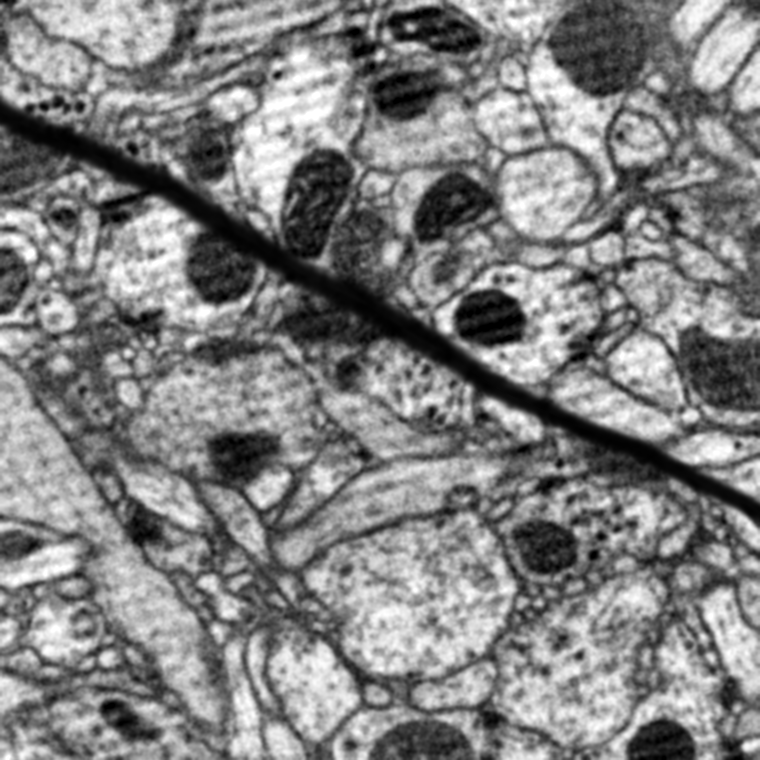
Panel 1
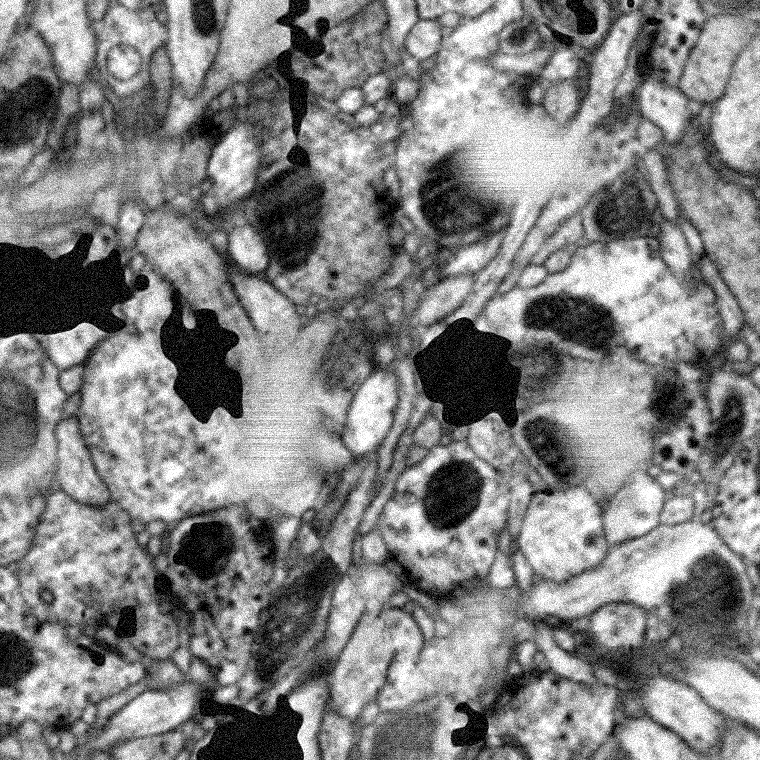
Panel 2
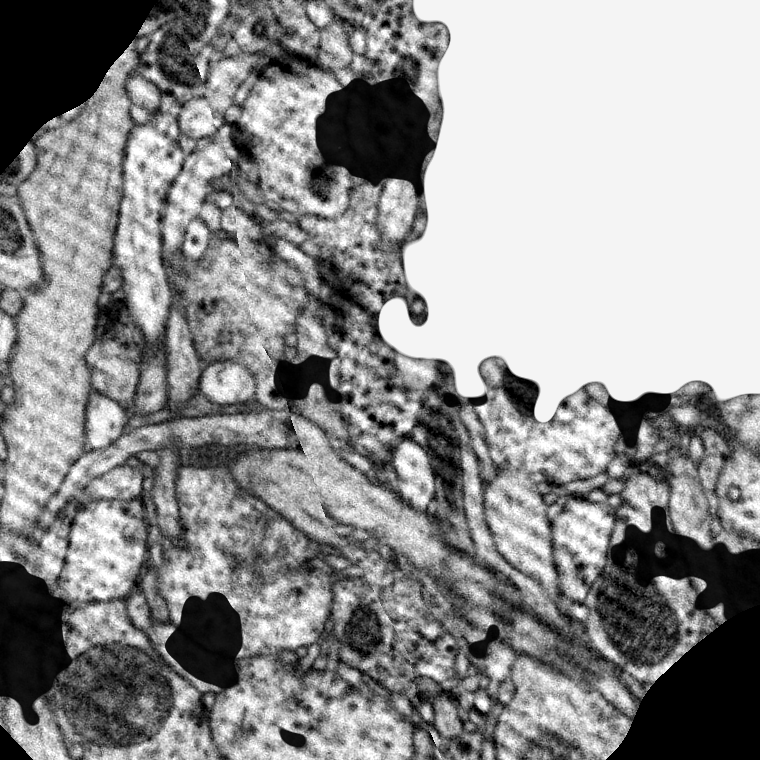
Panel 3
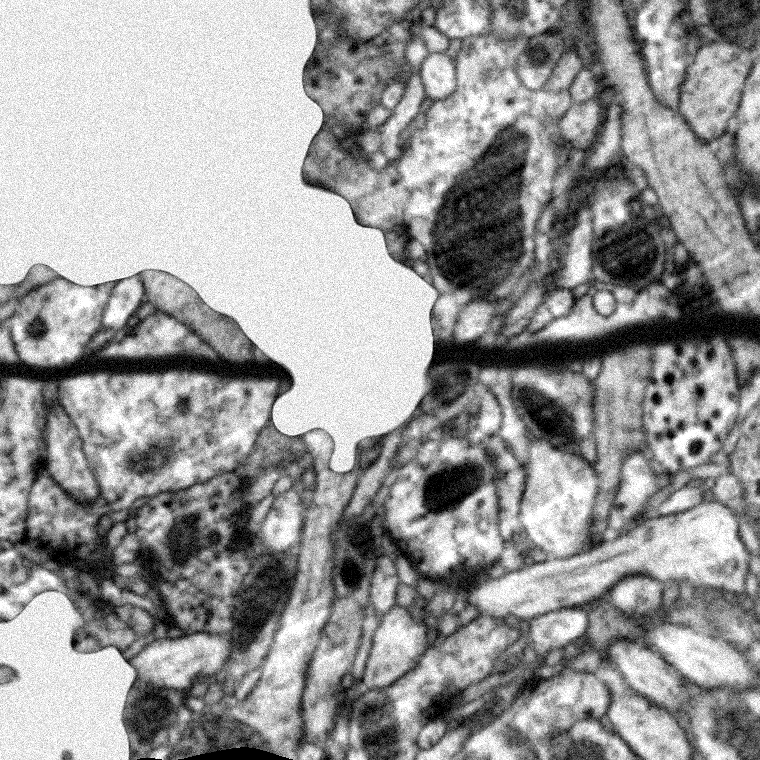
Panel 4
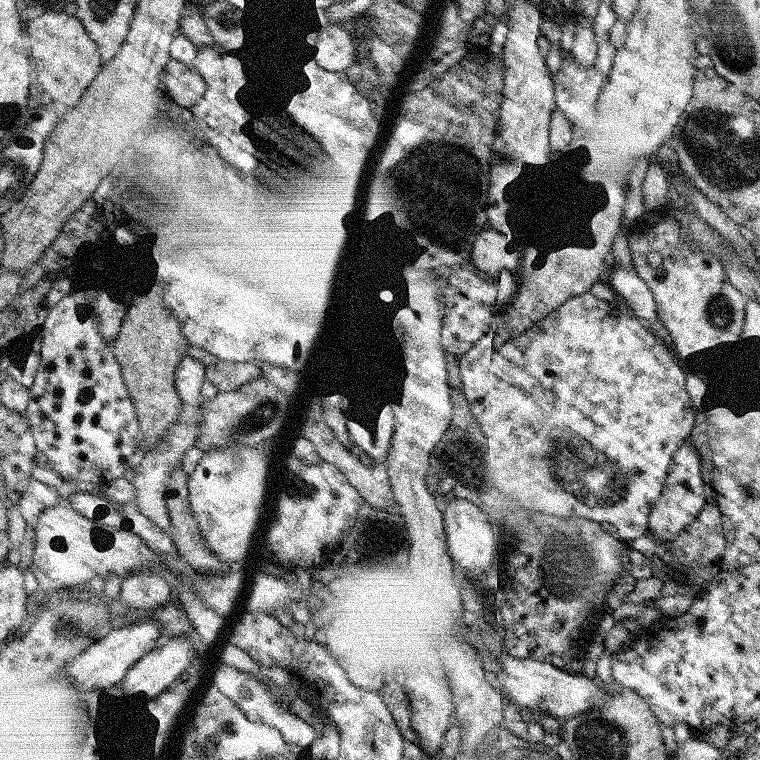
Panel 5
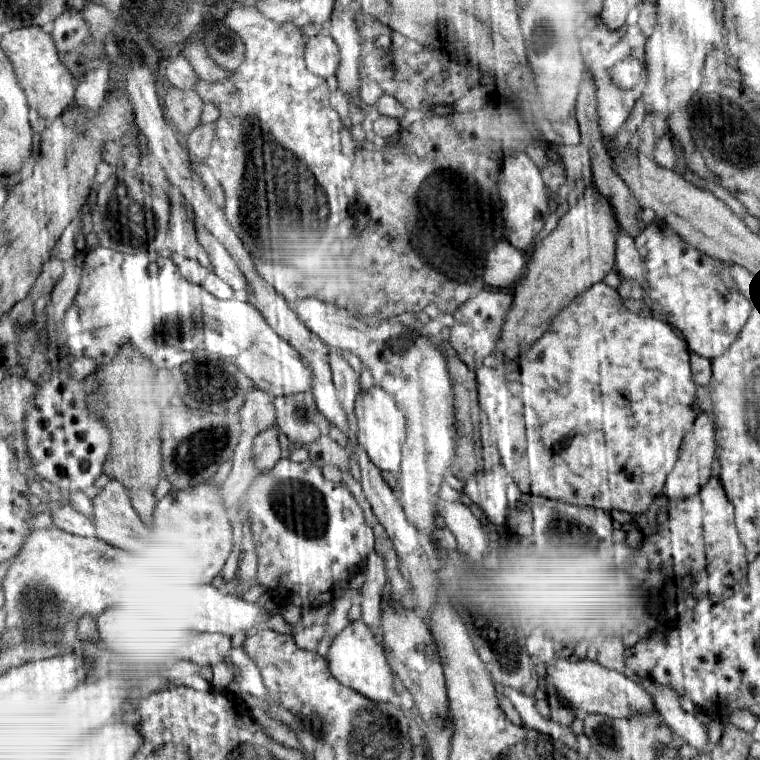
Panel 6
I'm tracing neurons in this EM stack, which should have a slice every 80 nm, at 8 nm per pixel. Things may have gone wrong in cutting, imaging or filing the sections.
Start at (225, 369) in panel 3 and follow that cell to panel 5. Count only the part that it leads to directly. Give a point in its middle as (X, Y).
(493, 254)

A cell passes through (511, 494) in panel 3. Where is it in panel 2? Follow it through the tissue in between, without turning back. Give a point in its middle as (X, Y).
(363, 667)

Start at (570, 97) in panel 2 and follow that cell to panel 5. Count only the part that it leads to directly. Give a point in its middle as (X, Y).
(185, 84)

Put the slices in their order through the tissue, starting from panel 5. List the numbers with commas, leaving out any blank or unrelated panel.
5, 4, 6, 2, 1, 3

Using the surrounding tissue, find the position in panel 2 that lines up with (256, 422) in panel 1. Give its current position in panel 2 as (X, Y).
(316, 235)

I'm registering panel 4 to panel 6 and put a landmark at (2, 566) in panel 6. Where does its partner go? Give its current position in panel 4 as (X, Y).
(756, 546)

